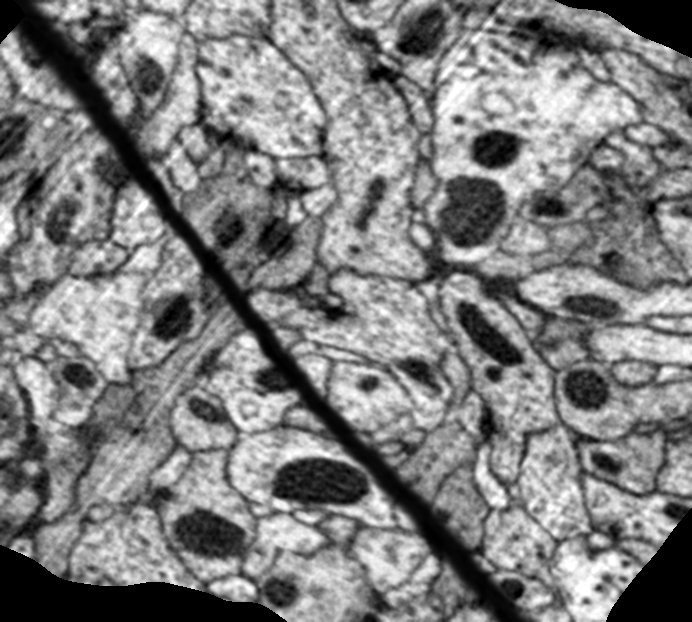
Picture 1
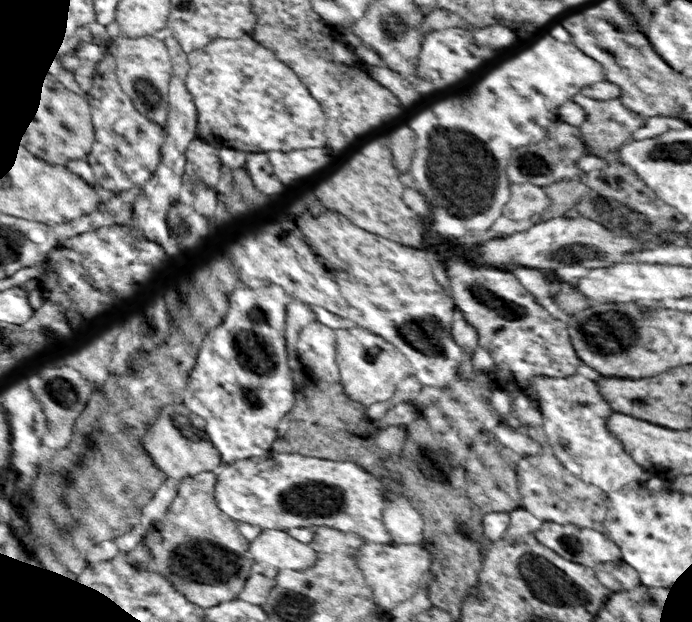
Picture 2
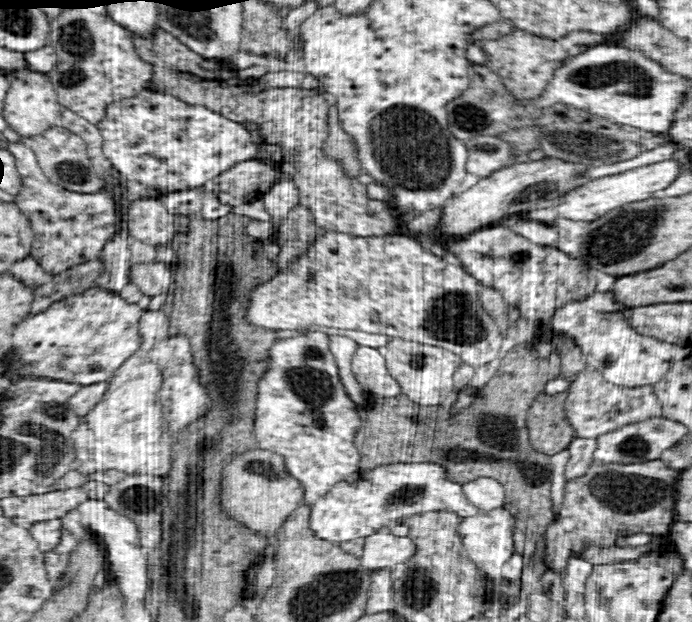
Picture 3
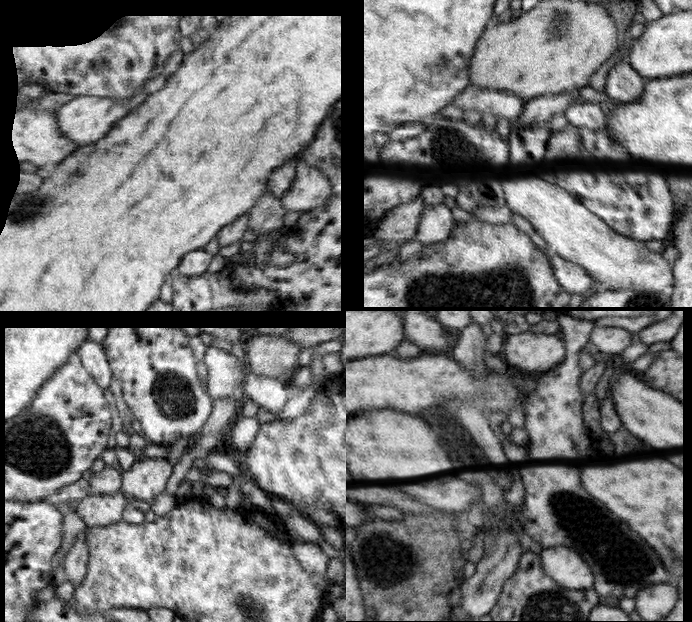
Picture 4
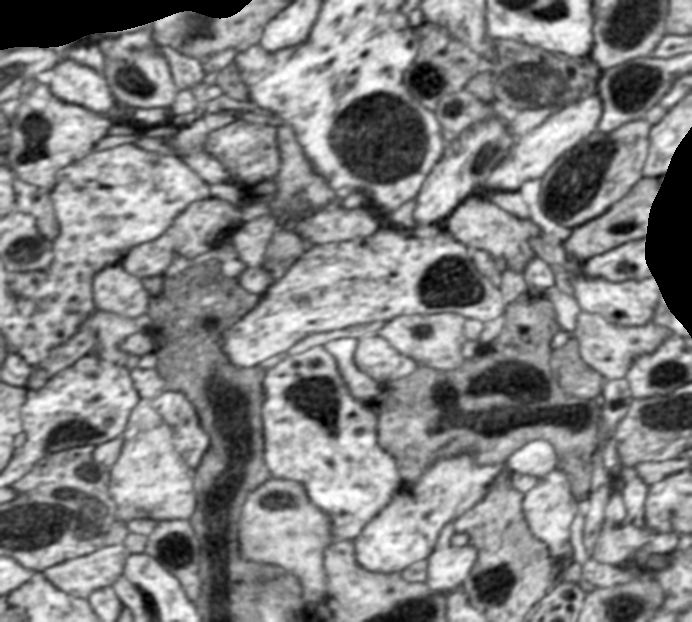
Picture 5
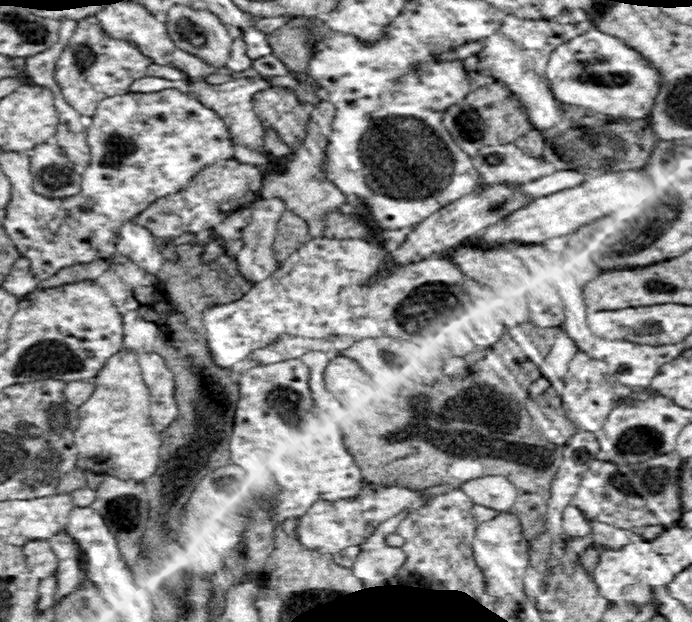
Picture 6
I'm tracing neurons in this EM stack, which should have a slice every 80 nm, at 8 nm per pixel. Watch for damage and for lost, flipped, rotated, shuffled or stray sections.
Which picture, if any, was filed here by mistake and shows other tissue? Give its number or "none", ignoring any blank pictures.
4

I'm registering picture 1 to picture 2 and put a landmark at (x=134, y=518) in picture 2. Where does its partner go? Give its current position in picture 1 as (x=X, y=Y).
(x=138, y=488)

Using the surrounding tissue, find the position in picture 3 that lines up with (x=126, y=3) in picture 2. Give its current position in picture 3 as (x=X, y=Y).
(x=12, y=100)

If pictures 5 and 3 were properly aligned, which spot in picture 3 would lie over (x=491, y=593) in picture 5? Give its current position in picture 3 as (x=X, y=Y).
(x=410, y=590)

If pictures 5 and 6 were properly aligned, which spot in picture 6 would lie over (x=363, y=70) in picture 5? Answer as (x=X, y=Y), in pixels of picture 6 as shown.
(x=412, y=89)

